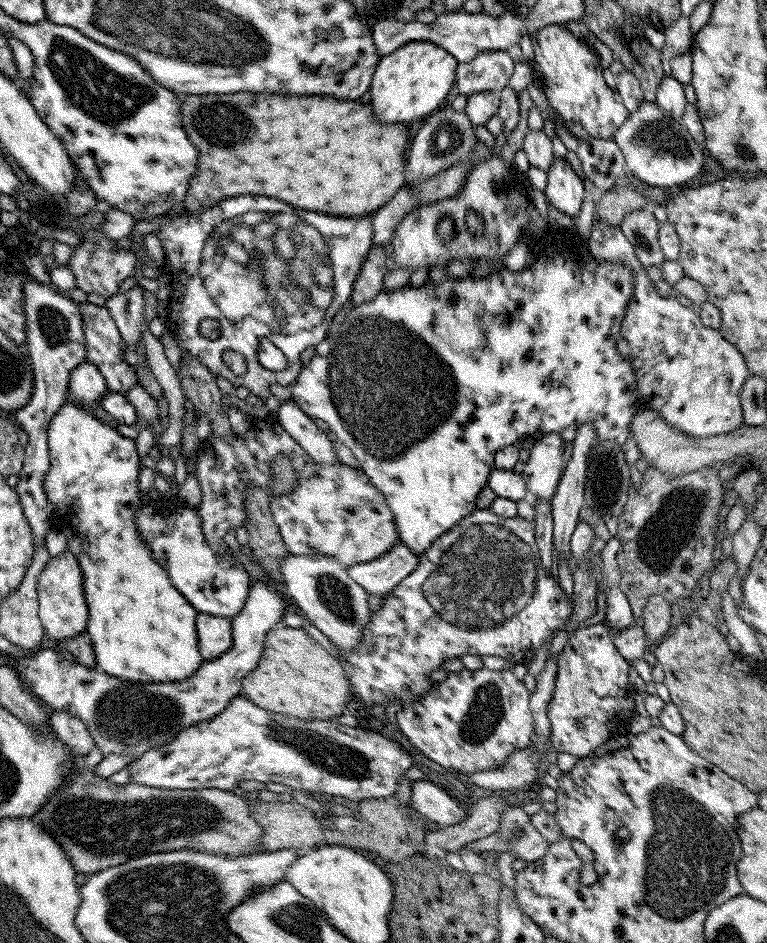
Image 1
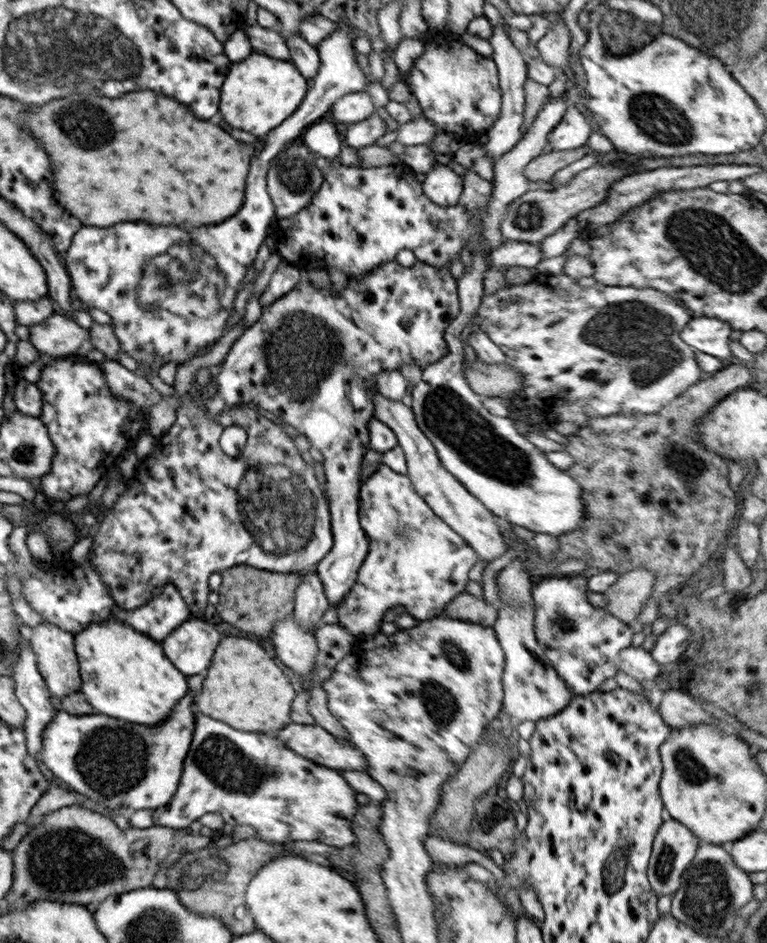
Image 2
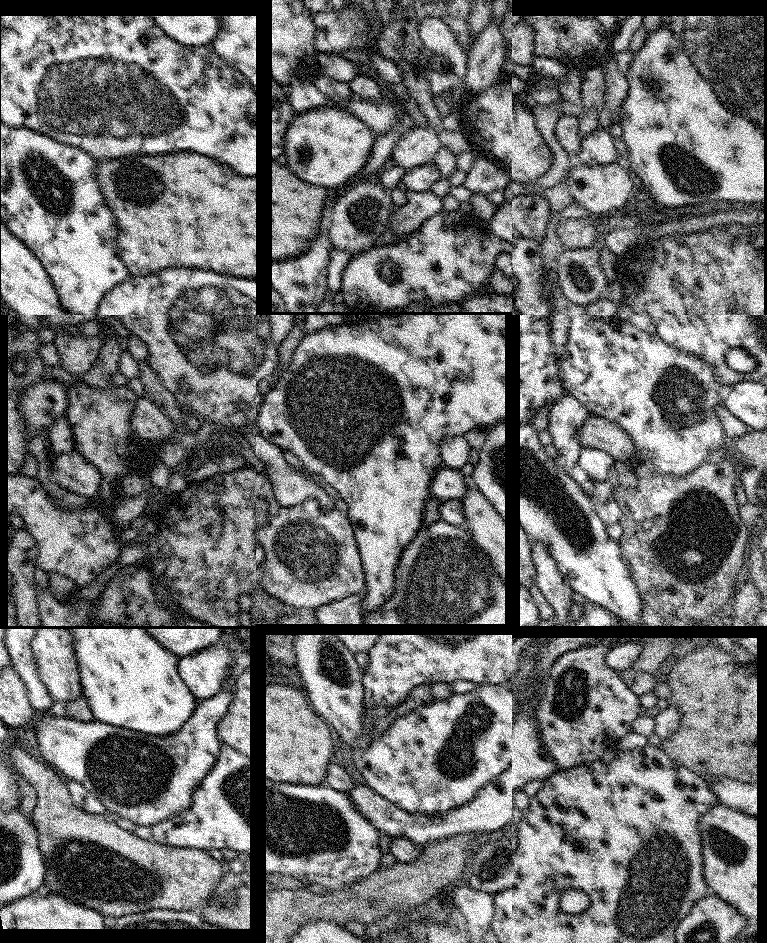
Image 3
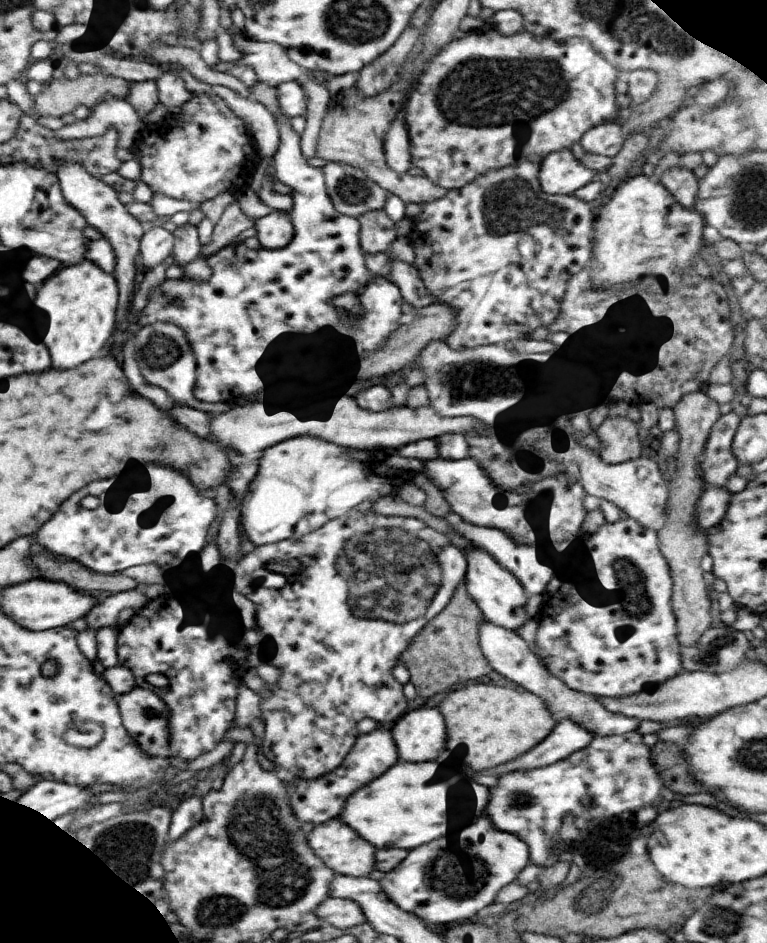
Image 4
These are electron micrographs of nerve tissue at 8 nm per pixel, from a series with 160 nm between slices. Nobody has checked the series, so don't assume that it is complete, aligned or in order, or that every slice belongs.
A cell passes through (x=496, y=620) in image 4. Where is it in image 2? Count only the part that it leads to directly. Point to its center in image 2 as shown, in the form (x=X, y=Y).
(x=316, y=357)

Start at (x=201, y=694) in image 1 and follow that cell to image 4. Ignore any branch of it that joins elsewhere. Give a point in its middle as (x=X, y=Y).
(x=458, y=878)

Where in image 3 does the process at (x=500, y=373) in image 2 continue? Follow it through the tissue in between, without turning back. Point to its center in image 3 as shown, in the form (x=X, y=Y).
(x=596, y=433)

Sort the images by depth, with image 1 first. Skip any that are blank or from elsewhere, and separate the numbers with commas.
1, 3, 2, 4

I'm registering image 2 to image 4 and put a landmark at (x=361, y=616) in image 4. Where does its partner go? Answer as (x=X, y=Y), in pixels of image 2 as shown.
(x=233, y=514)

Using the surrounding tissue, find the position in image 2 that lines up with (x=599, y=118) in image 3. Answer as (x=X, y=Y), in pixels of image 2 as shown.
(x=563, y=74)

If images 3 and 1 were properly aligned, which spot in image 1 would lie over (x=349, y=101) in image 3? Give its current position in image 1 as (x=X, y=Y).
(x=433, y=25)

